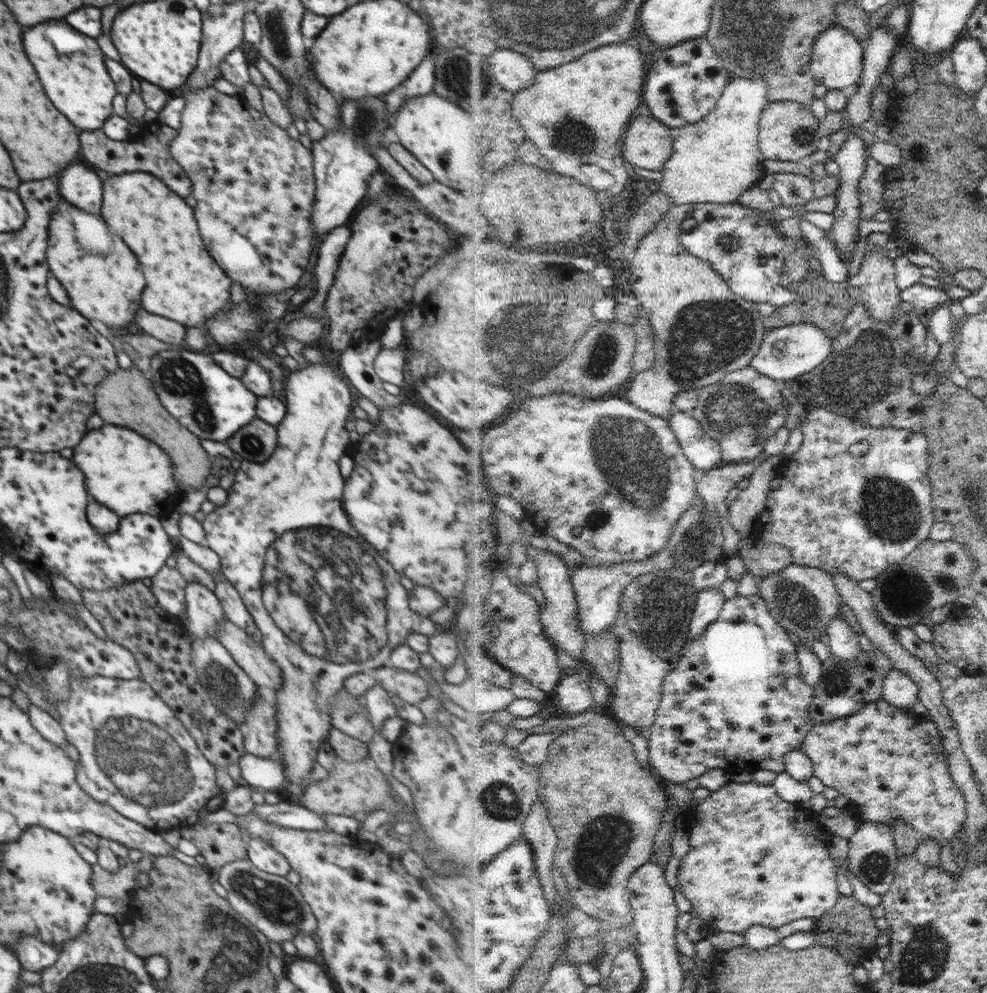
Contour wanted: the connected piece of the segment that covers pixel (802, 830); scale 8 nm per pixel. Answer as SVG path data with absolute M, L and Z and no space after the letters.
M754 778L748 783L736 783L732 780L724 788L713 792L708 800L694 806L692 819L687 823L691 835L691 847L683 858L678 871L678 884L685 896L691 900L693 912L697 916L703 916L706 926L712 926L718 931L736 932L744 935L750 927L756 927L757 924L770 928L780 928L804 918L820 919L834 910L841 899L840 886L838 886L838 864L830 854L830 842L826 838L824 828L819 823L821 816L821 813L814 813L803 807L802 803L797 804L784 800L775 785L760 784Z

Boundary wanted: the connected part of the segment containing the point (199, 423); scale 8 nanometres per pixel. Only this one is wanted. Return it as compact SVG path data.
M186 350L158 352L152 358L150 379L162 406L199 439L226 441L238 428L256 418L256 396L206 354Z

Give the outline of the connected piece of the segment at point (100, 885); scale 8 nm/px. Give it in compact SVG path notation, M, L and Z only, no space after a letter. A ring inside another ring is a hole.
M144 854L139 862L131 862L120 867L117 872L110 872L100 864L92 864L92 882L97 896L113 898L130 898L132 892L138 888L137 874L153 868L153 858Z

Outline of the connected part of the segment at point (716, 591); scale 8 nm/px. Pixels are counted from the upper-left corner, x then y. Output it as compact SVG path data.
M710 588L710 590L701 592L691 627L690 643L704 635L704 632L708 630L708 626L711 626L720 618L726 603L726 596L724 596L722 588Z

